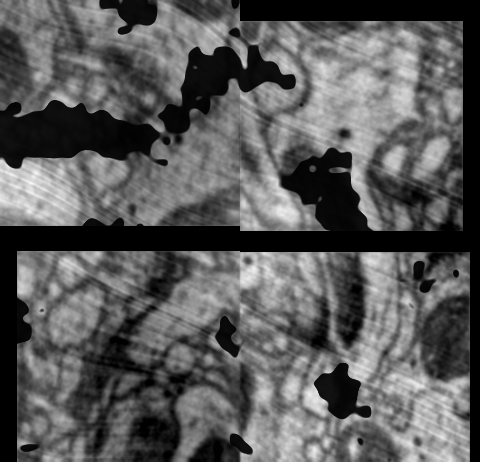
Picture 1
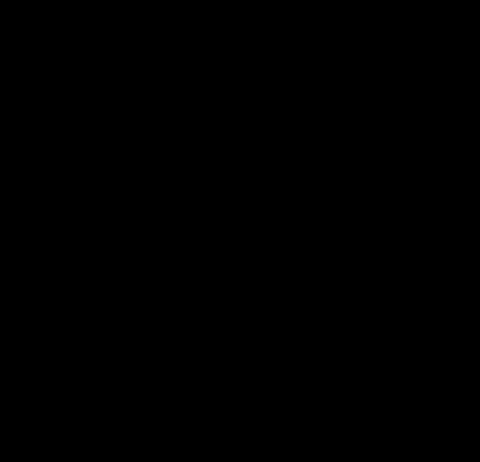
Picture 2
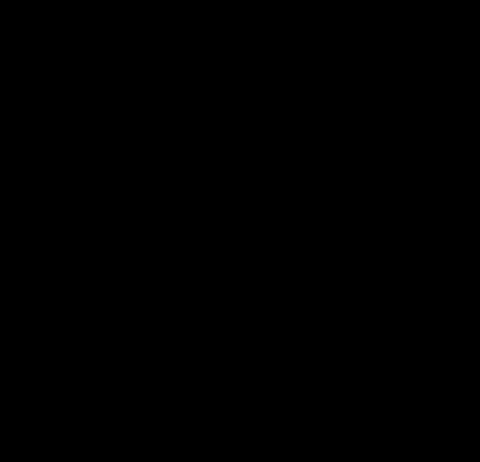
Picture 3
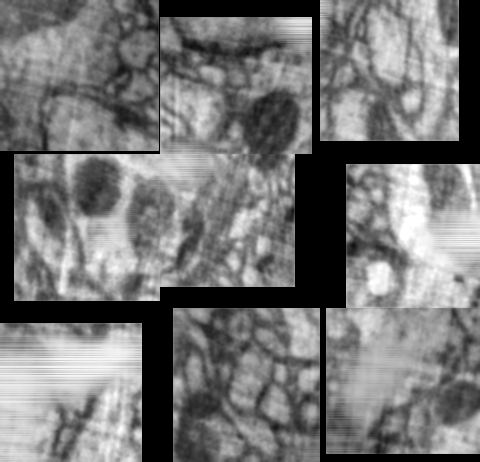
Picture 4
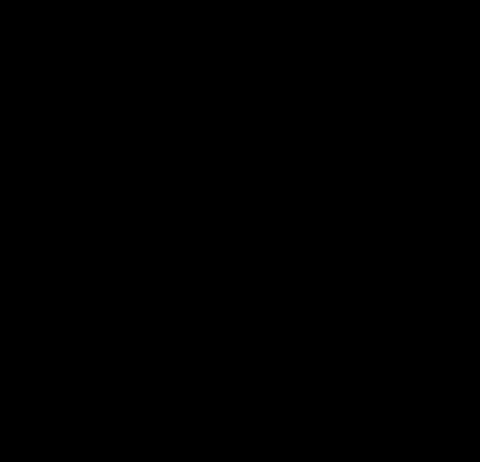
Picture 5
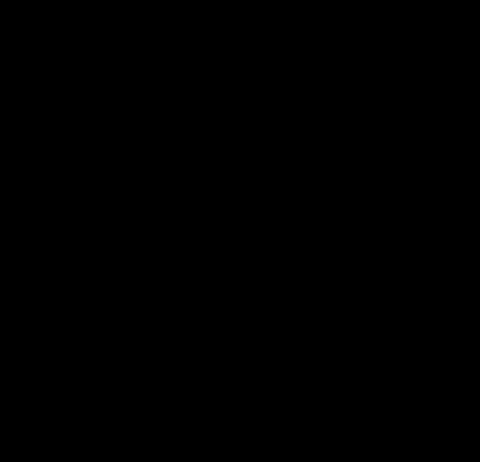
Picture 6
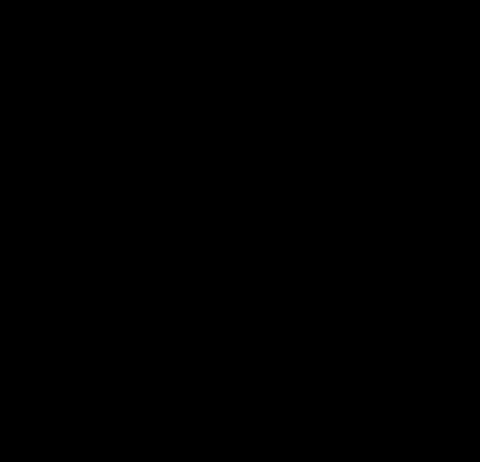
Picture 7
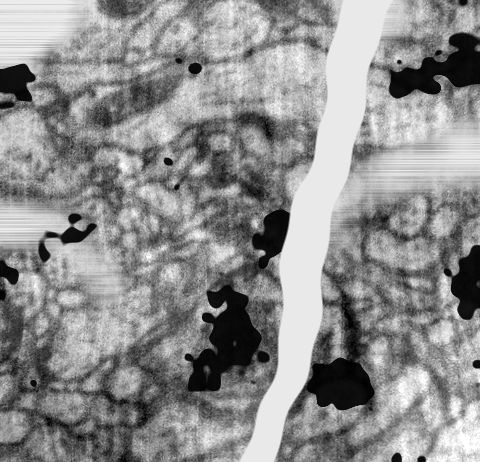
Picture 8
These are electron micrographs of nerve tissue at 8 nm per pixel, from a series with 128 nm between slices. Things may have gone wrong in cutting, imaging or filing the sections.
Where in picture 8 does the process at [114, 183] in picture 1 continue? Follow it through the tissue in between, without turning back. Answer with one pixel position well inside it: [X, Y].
[69, 407]

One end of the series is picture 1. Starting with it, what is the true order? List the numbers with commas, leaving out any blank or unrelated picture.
1, 4, 8

